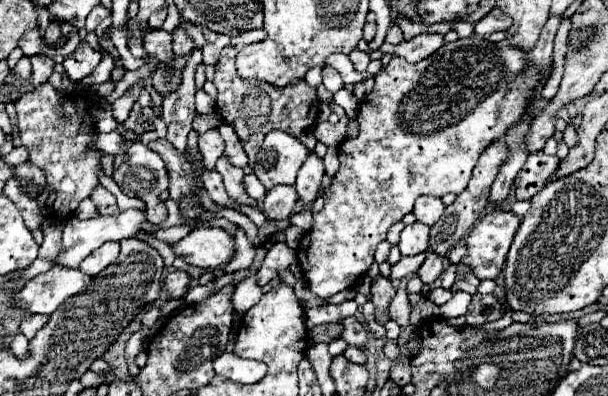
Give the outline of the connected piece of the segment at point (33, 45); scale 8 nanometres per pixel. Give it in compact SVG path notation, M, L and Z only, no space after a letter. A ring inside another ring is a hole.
M39 26L33 28L33 30L29 30L29 34L25 34L25 38L21 38L19 46L21 46L21 50L25 52L25 56L29 56L29 58L31 58L31 56L37 56L37 54L45 54L45 56L49 56L49 58L55 56L55 50L49 48L49 46L43 42Z

